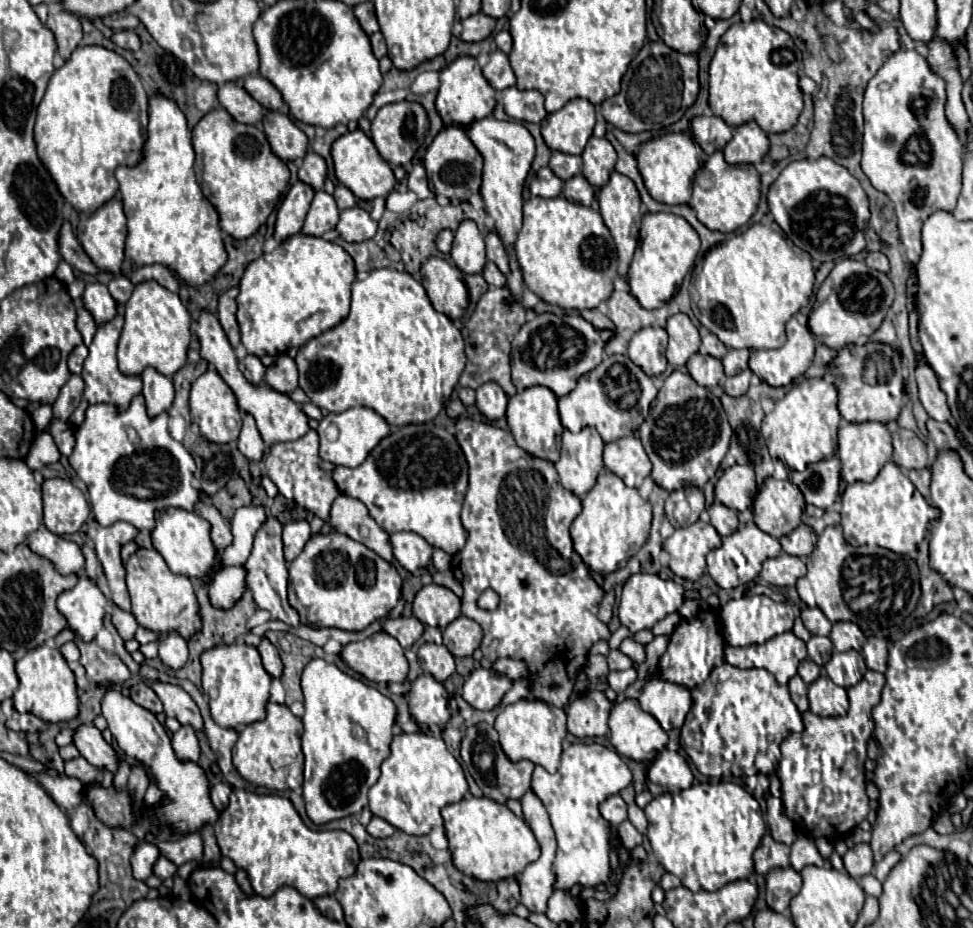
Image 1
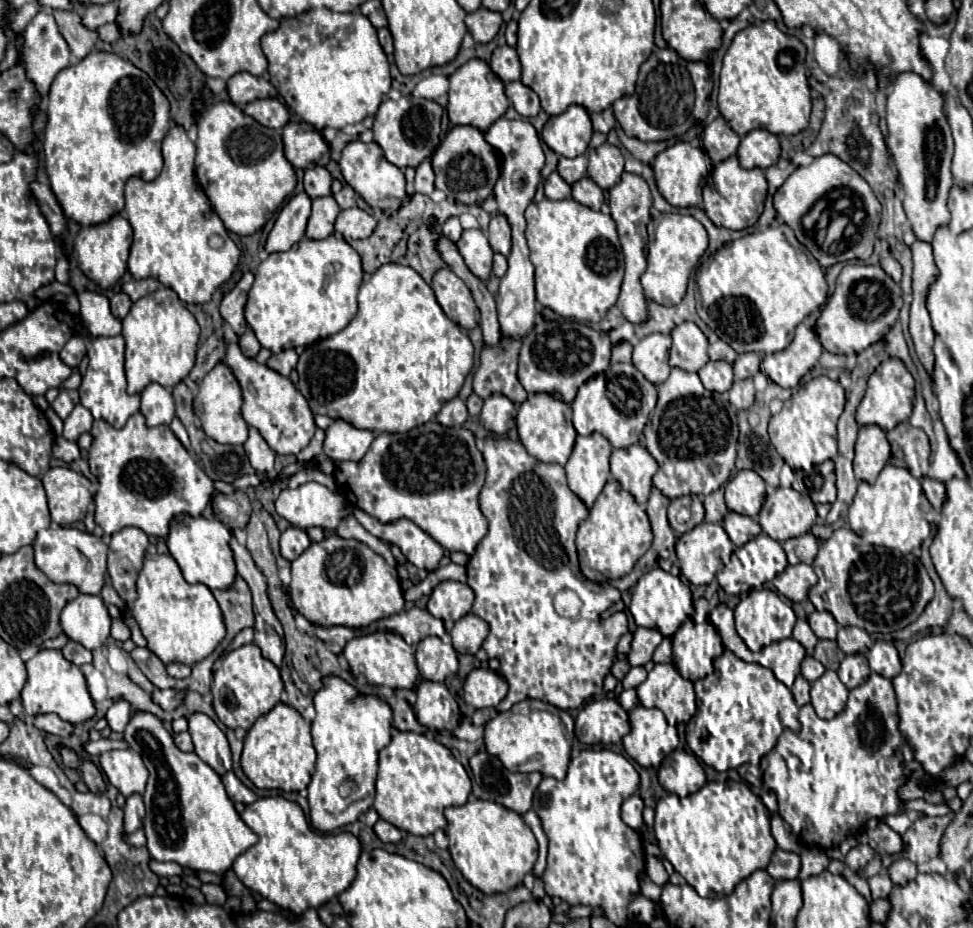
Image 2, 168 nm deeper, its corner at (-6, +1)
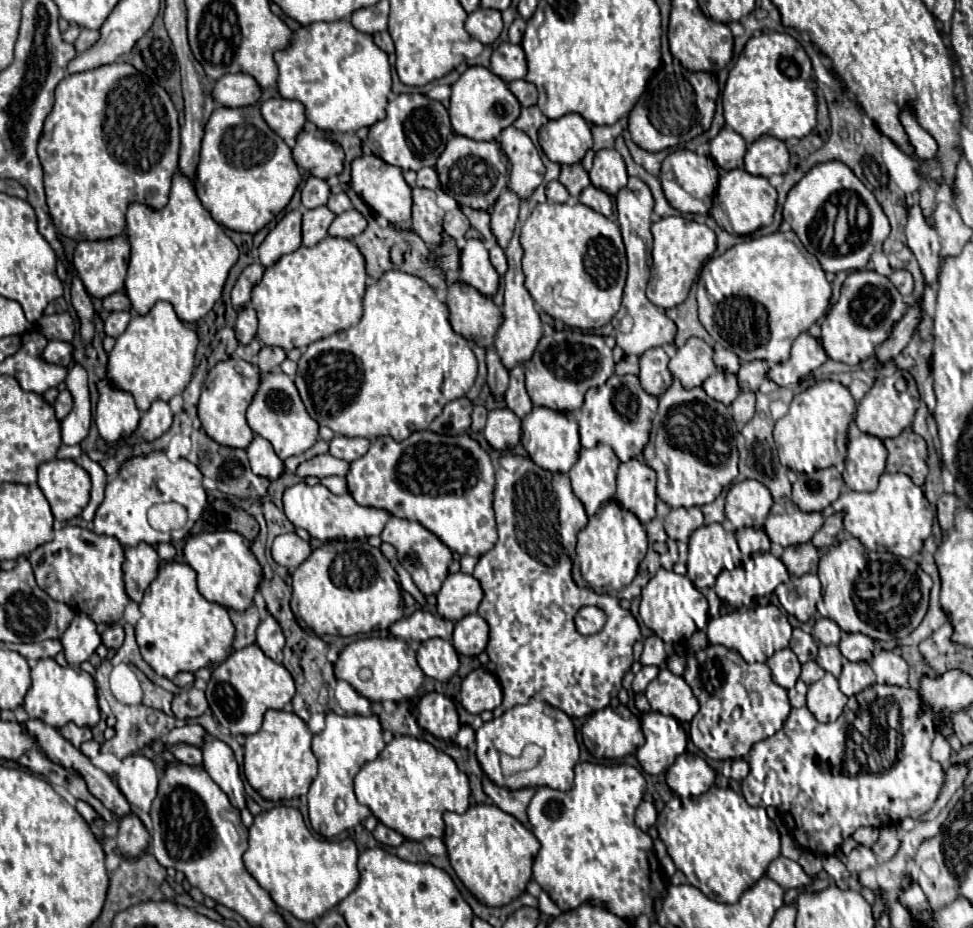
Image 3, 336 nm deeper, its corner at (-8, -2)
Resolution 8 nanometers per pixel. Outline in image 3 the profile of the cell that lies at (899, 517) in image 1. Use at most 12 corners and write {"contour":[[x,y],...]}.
{"contour":[[905,473],[831,507],[869,551],[913,557],[933,509]]}

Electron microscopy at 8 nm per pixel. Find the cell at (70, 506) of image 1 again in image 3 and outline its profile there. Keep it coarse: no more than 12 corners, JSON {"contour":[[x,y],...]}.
{"contour":[[73,459],[41,463],[37,483],[57,521],[81,515],[91,479]]}

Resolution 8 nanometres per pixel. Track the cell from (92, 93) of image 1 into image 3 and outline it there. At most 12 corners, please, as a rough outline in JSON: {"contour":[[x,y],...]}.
{"contour":[[129,63],[67,75],[39,139],[55,229],[125,231],[179,161],[165,89]]}

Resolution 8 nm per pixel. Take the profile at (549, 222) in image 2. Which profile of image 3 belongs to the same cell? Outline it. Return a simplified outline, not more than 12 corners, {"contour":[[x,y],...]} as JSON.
{"contour":[[547,201],[521,227],[525,287],[597,329],[621,307],[617,223]]}

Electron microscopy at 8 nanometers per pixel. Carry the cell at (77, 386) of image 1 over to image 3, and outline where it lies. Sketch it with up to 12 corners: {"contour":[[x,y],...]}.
{"contour":[[65,389],[55,399],[55,415],[65,419],[73,407],[73,397]]}

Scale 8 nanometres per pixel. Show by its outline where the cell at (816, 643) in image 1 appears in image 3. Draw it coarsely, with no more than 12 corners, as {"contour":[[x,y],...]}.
{"contour":[[819,647],[817,661],[839,677],[845,659],[839,647]]}

